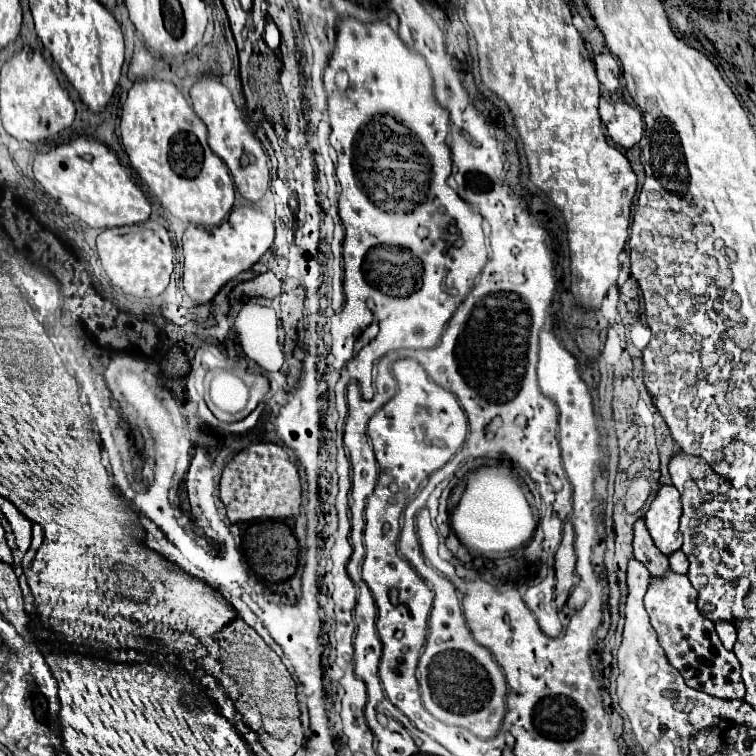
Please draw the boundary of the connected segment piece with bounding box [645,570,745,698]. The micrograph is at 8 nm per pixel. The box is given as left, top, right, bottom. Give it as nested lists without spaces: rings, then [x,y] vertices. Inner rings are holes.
[[[667,570],[665,576],[651,576],[649,590],[645,594],[645,606],[653,628],[657,630],[659,644],[665,648],[673,668],[677,668],[685,676],[687,686],[695,690],[717,698],[743,698],[745,684],[741,680],[741,666],[737,664],[737,656],[723,648],[715,632],[715,624],[699,616],[695,602],[697,592],[685,574]]]

